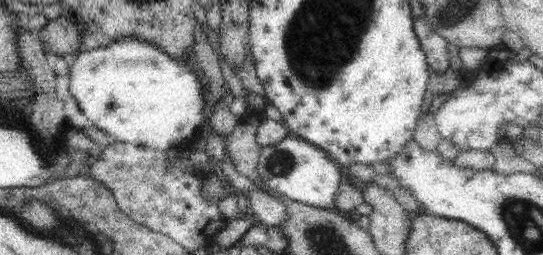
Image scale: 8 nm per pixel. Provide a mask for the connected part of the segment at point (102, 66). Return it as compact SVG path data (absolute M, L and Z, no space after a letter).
M125 38L112 42L105 48L88 49L80 53L69 68L69 74L68 90L80 112L113 142L166 151L170 147L186 146L192 138L198 137L198 124L204 118L202 87L192 73L188 60L174 60L152 44Z

